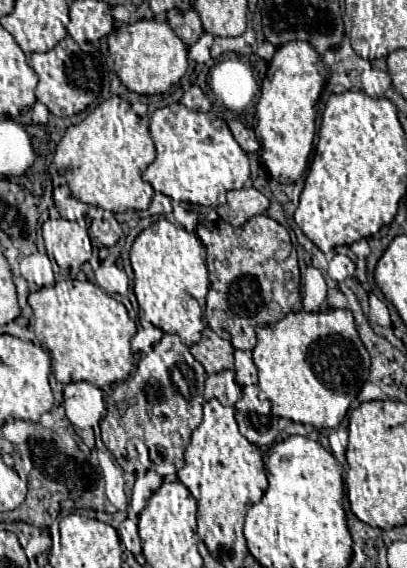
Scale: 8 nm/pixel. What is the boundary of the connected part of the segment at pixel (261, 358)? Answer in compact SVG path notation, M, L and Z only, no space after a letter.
M349 310L325 312L291 312L271 326L257 326L257 346L253 348L253 362L259 370L259 396L271 402L271 412L293 422L311 424L317 430L337 428L345 418L349 406L355 402L359 390L369 378L369 352L357 334L353 314Z

